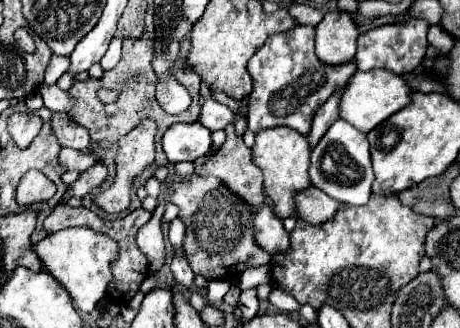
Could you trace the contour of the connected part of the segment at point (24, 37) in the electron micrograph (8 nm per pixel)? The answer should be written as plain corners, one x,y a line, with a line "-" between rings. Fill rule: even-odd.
18,29
16,31
16,41
18,41
18,45
24,49
24,51
28,51
28,53
34,53
34,49
36,49
36,45
34,45
34,41
32,41
32,37
30,37
30,33
28,33
28,29

